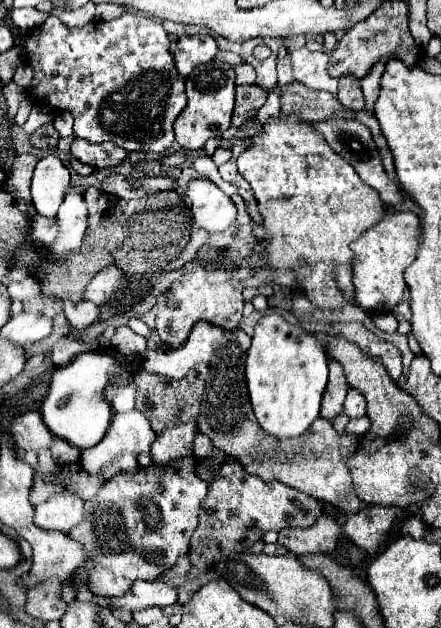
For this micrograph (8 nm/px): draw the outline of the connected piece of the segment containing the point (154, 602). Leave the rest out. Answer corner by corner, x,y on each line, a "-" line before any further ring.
135,581
123,597
109,597
109,605
115,609
139,611
147,607
165,607
177,603
177,589
163,581

